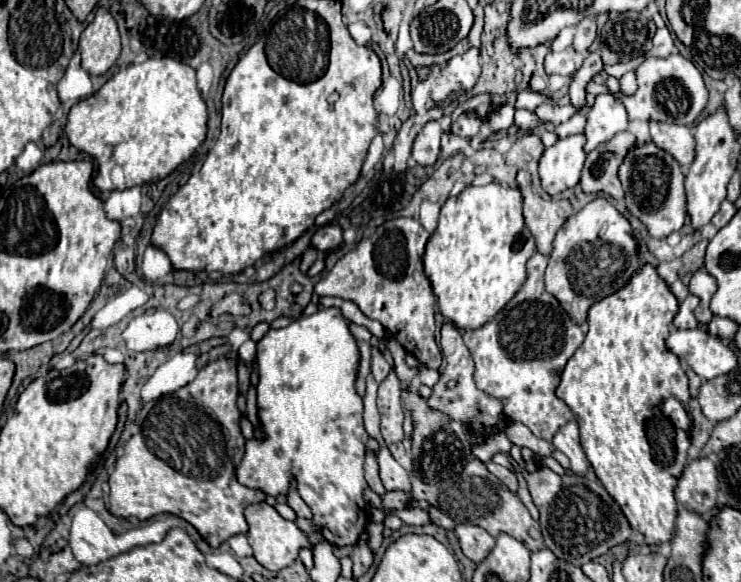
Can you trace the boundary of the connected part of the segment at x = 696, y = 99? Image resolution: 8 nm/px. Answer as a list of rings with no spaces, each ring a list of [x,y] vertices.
[[[672,53],[666,59],[648,57],[636,69],[636,83],[638,91],[630,97],[622,97],[630,121],[654,119],[676,125],[692,125],[708,101],[708,89],[704,85],[702,73],[694,67],[692,61],[688,61],[680,53]]]

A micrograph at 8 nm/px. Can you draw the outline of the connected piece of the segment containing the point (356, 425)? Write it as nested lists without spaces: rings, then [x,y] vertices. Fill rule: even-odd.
[[[330,307],[330,309],[318,309],[314,315],[310,317],[300,317],[294,323],[290,323],[288,327],[282,329],[270,329],[260,341],[258,341],[258,373],[260,373],[260,383],[256,387],[258,391],[258,415],[260,415],[260,423],[262,429],[266,433],[266,441],[246,441],[246,453],[244,459],[240,463],[240,467],[236,469],[238,481],[246,487],[252,489],[260,489],[266,495],[280,495],[280,493],[288,493],[290,487],[290,479],[294,477],[298,481],[298,493],[300,497],[308,503],[308,507],[314,513],[314,525],[316,529],[322,533],[322,537],[330,543],[330,545],[356,545],[358,537],[366,531],[368,525],[368,509],[366,509],[366,501],[364,501],[364,489],[368,487],[366,479],[364,479],[364,451],[366,451],[366,441],[368,441],[368,433],[364,429],[364,405],[362,399],[358,397],[356,389],[354,389],[354,381],[356,381],[356,373],[358,373],[358,363],[360,363],[360,349],[358,349],[358,341],[352,337],[352,333],[348,331],[348,323],[342,315],[342,311],[338,307]]]

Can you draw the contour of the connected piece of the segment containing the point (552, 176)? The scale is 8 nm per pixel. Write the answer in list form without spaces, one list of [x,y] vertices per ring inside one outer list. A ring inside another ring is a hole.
[[[570,135],[566,139],[558,139],[544,151],[538,165],[538,175],[544,191],[558,195],[580,181],[580,171],[586,159],[586,153],[582,149],[584,143],[584,135]]]

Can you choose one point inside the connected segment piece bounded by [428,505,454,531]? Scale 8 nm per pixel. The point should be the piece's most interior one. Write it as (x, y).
(437, 517)

